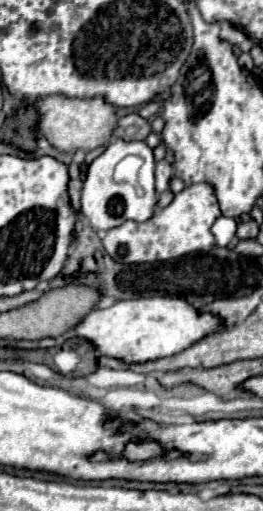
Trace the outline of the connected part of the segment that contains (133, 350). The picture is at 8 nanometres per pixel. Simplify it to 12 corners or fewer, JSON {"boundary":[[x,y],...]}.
{"boundary":[[178,296],[122,300],[76,334],[124,362],[174,356],[222,318]]}

